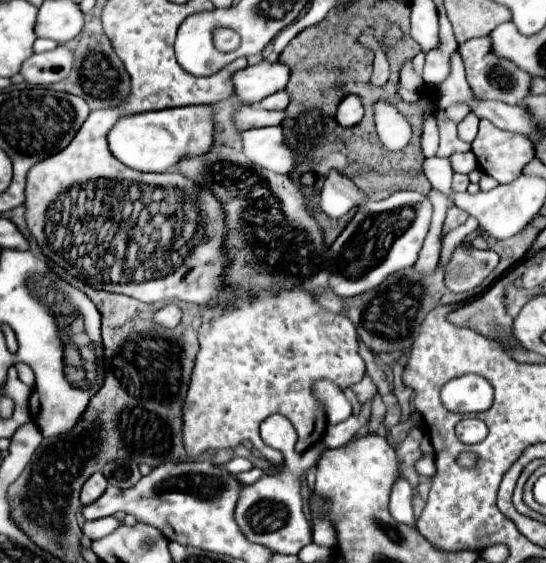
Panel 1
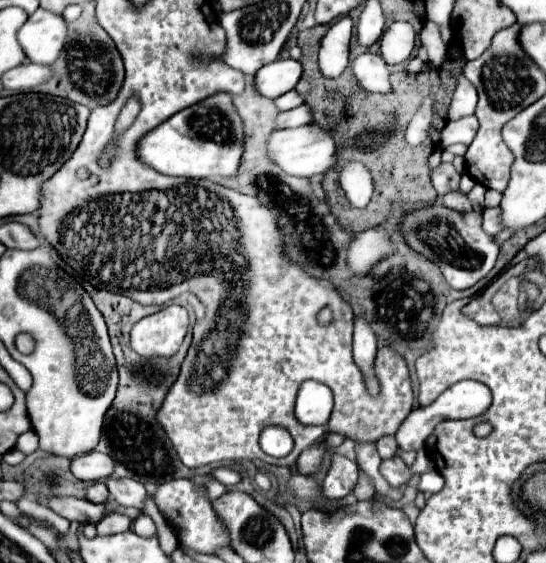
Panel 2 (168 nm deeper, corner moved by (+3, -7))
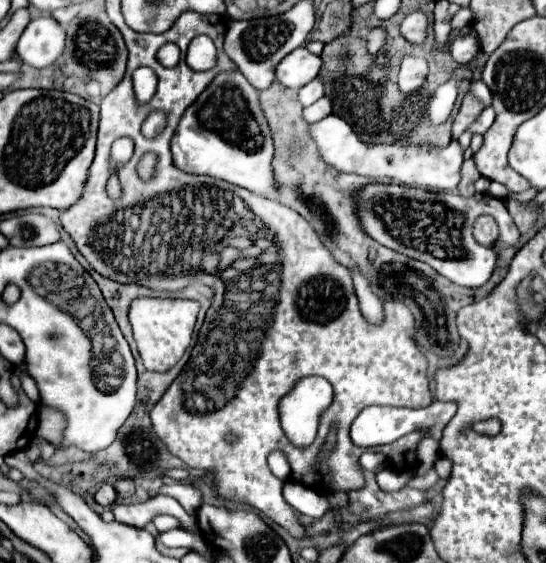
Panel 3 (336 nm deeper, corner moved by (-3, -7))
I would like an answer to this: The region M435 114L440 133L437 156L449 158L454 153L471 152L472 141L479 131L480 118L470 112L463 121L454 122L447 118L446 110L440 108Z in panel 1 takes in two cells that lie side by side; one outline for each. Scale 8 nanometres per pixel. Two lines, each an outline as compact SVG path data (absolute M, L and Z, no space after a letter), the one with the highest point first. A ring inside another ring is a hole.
M438 108L435 114L440 133L437 156L449 158L454 153L471 152L471 144L458 138L457 122L447 118L446 110Z
M468 113L464 117L463 121L457 122L457 134L461 141L467 141L468 144L472 144L472 141L476 139L477 133L479 131L480 118L473 114Z

